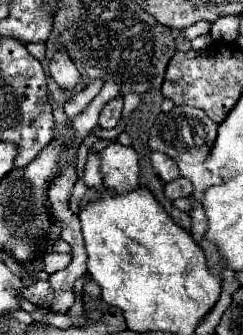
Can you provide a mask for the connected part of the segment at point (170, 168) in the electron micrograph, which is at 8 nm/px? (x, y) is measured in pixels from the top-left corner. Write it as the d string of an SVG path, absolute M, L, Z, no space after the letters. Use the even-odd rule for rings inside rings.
M151 153L151 165L153 165L155 173L157 173L165 183L181 177L177 163L175 163L169 155L165 155L165 153Z

